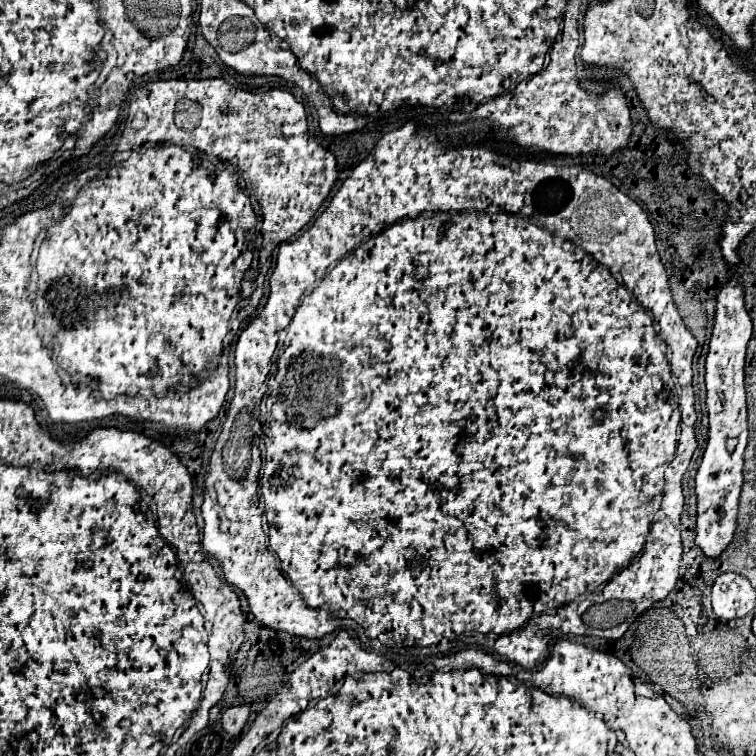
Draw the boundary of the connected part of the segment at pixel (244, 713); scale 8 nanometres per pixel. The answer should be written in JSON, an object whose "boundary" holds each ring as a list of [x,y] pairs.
{"boundary":[[[238,705],[238,707],[228,707],[224,713],[222,713],[222,727],[226,733],[238,737],[246,725],[250,717],[250,707],[246,705]]]}

